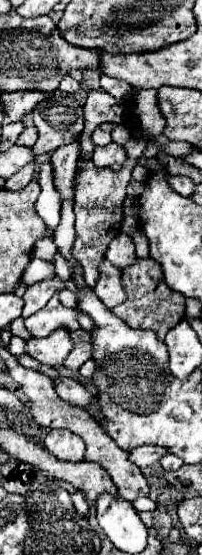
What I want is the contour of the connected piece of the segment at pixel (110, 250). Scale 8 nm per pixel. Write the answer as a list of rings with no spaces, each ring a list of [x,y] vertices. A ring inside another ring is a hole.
[[[119,233],[107,247],[107,253],[105,253],[105,259],[109,259],[115,267],[119,269],[125,269],[125,265],[129,265],[131,261],[137,259],[135,255],[135,245],[133,245],[133,239],[125,233]]]

